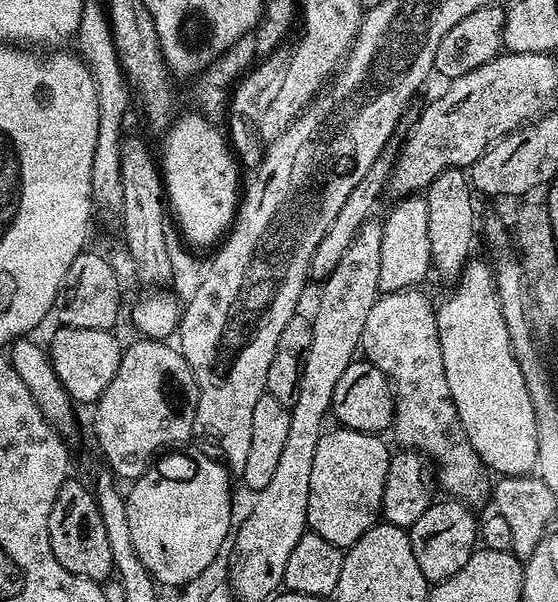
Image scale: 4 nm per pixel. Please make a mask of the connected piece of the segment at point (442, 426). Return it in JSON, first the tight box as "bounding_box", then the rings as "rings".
{"bounding_box":[360,288,492,504],"rings":[[[422,288],[397,290],[391,294],[383,293],[372,304],[372,312],[368,312],[368,320],[364,320],[362,345],[360,347],[365,361],[371,362],[389,380],[394,391],[394,420],[392,434],[402,441],[403,447],[425,454],[436,467],[436,482],[447,490],[451,499],[467,504],[475,504],[492,490],[492,478],[488,468],[480,460],[476,448],[468,440],[464,428],[460,424],[460,416],[456,412],[456,404],[452,400],[452,392],[448,392],[448,380],[444,376],[444,356],[440,352],[438,339],[438,315],[435,303],[430,303],[428,295]]]}

